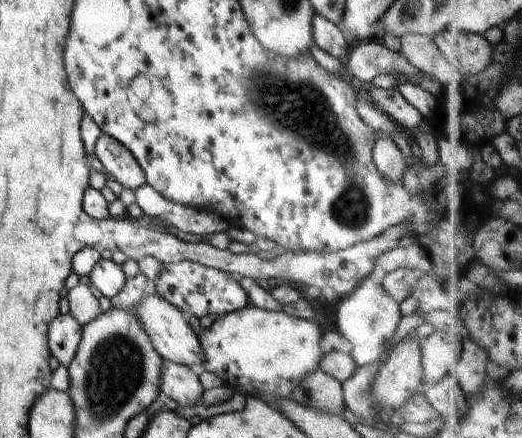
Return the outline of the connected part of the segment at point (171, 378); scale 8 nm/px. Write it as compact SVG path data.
M166 360L162 361L159 386L161 396L174 399L180 407L194 407L205 391L190 367Z

